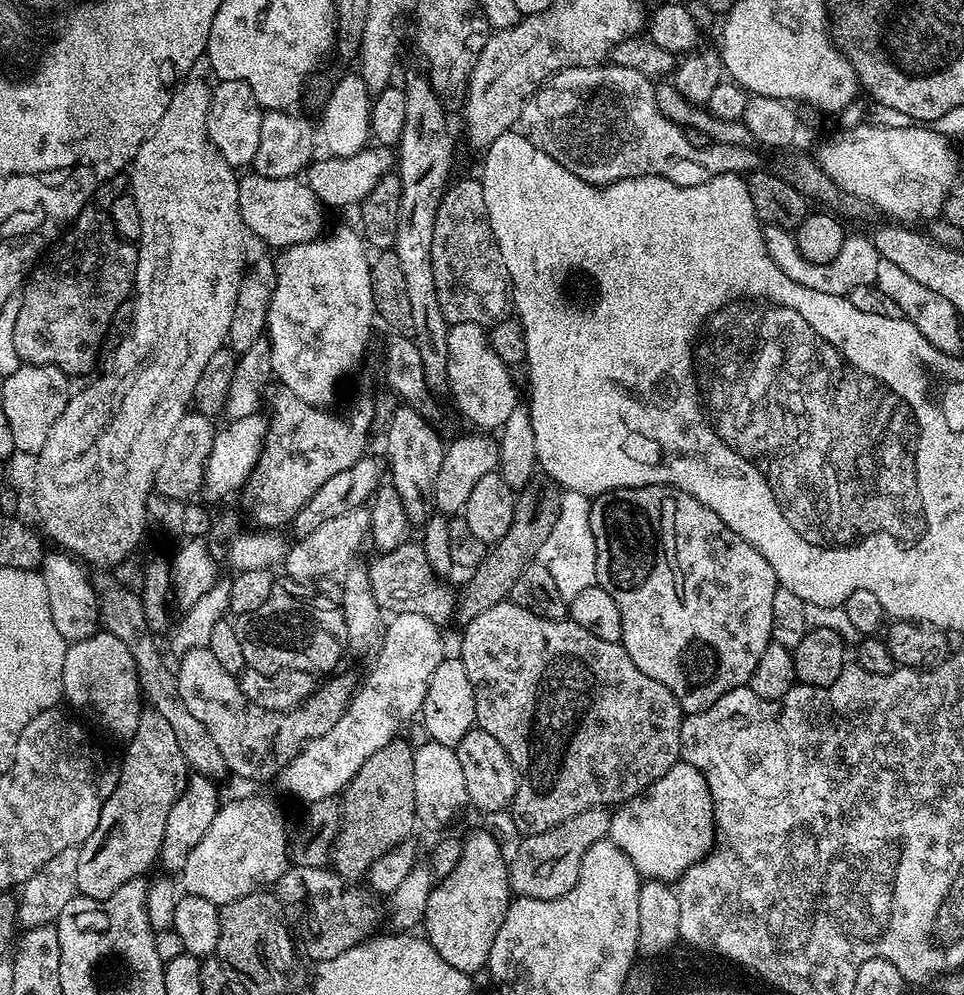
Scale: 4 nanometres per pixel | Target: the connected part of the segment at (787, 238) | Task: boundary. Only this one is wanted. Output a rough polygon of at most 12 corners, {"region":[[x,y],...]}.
{"region":[[763,225],[766,254],[790,282],[847,298],[876,282],[867,235],[845,235],[834,262],[802,258],[795,235]]}

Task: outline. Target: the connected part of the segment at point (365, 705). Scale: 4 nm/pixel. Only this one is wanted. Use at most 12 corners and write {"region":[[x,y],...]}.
{"region":[[391,617],[376,666],[278,783],[339,797],[423,709],[441,625]]}

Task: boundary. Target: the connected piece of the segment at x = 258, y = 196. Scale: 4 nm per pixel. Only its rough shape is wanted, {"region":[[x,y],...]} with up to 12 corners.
{"region":[[239,179],[245,229],[275,250],[323,235],[303,179]]}

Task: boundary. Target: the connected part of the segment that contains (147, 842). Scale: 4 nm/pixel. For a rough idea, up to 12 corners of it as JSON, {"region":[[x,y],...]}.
{"region":[[141,711],[114,794],[79,847],[77,890],[105,900],[157,863],[190,769]]}

